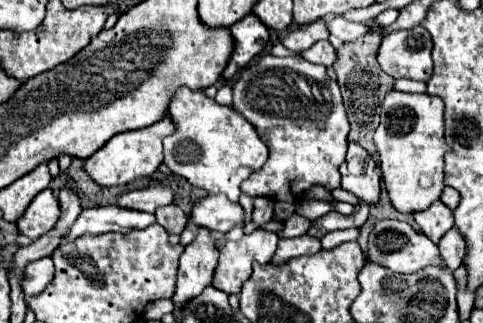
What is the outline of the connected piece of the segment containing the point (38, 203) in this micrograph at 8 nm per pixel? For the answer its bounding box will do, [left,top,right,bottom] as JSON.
[16,189,60,239]

